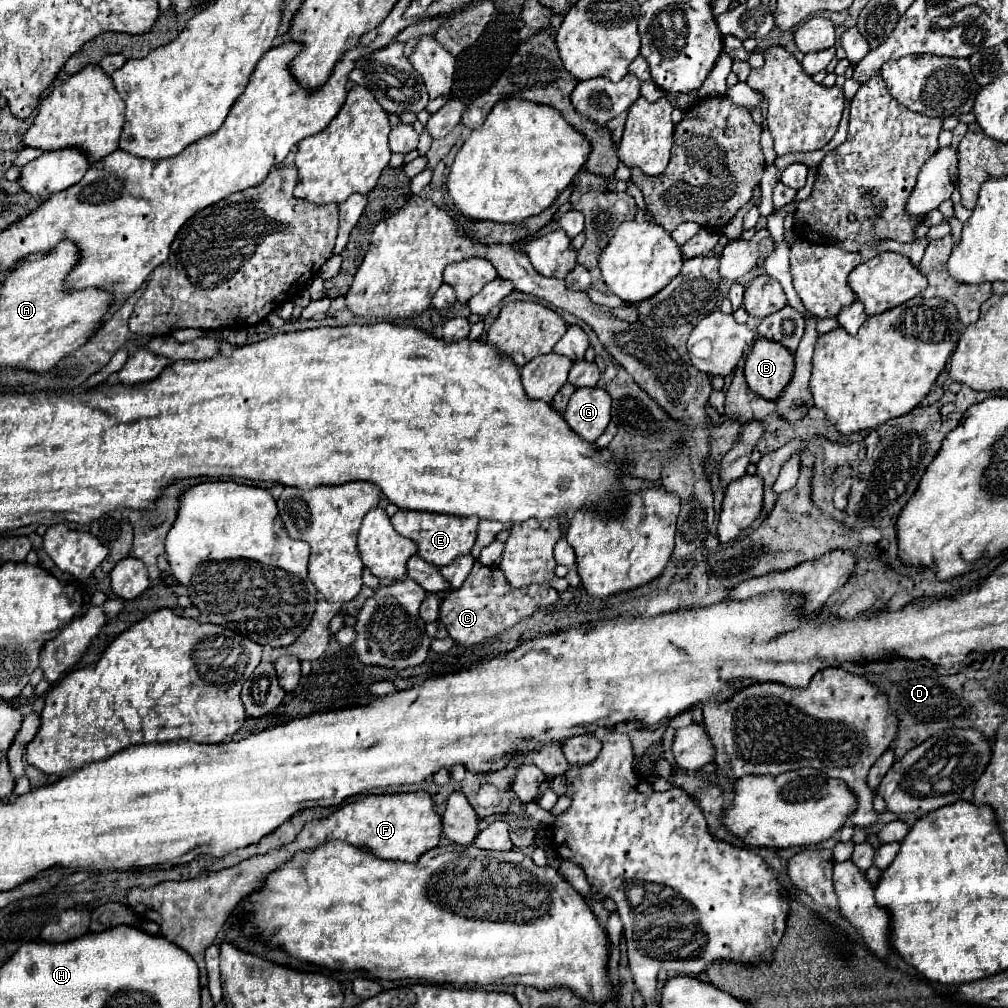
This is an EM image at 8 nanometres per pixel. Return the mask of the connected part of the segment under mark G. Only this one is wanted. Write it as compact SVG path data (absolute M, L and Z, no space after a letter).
M576 389L568 401L564 421L588 443L594 443L610 423L610 395L600 389Z

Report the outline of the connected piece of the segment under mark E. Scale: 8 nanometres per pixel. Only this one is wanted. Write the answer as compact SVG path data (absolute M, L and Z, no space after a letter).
M398 511L392 517L394 529L416 541L418 545L418 555L438 567L448 565L462 553L470 553L474 539L476 539L476 527L478 527L478 517L446 517L446 515L432 515L432 513L422 513L422 511Z

